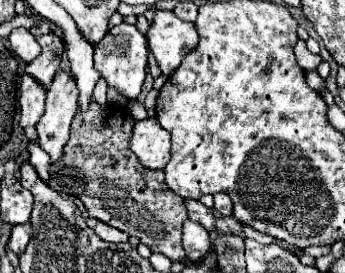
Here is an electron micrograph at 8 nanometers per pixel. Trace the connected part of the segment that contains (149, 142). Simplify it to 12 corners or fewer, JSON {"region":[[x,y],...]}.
{"region":[[156,118],[134,124],[130,150],[146,168],[170,160],[170,132]]}

